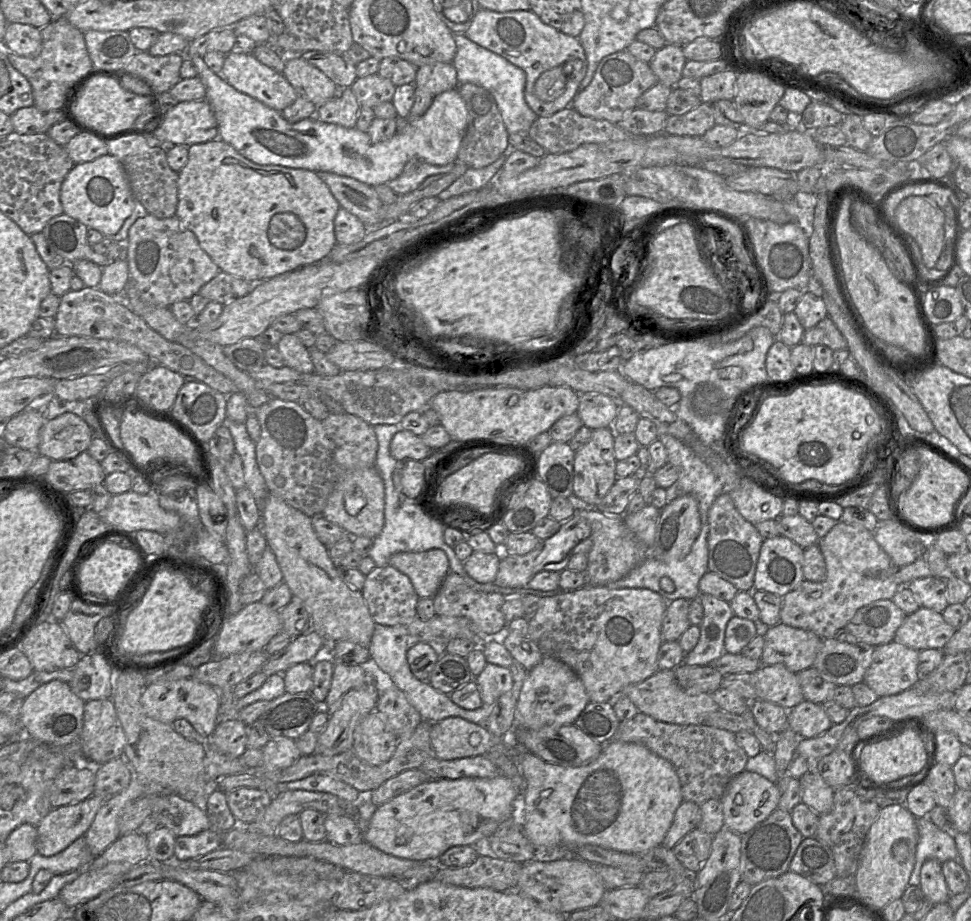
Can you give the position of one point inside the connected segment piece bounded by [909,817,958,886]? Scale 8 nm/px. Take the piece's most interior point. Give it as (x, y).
(936, 843)

